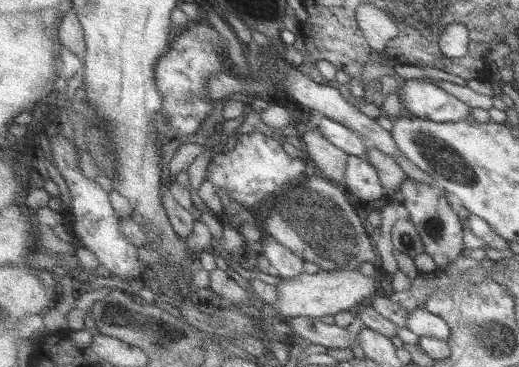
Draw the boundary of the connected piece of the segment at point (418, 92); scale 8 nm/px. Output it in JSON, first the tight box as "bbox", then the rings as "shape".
{"bbox":[401,79,471,123],"shape":[[[424,79],[403,81],[401,99],[414,117],[445,123],[470,118],[471,106]]]}

